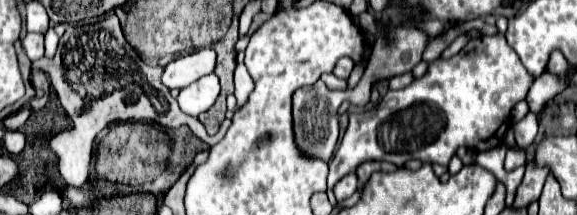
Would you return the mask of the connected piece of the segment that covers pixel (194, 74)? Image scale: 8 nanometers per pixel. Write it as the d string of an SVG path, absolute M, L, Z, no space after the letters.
M201 49L197 53L185 55L185 57L177 57L175 61L171 61L165 67L165 73L161 77L161 81L169 87L169 89L183 89L189 83L197 81L203 75L209 75L215 71L215 63L217 63L217 55L213 49Z

